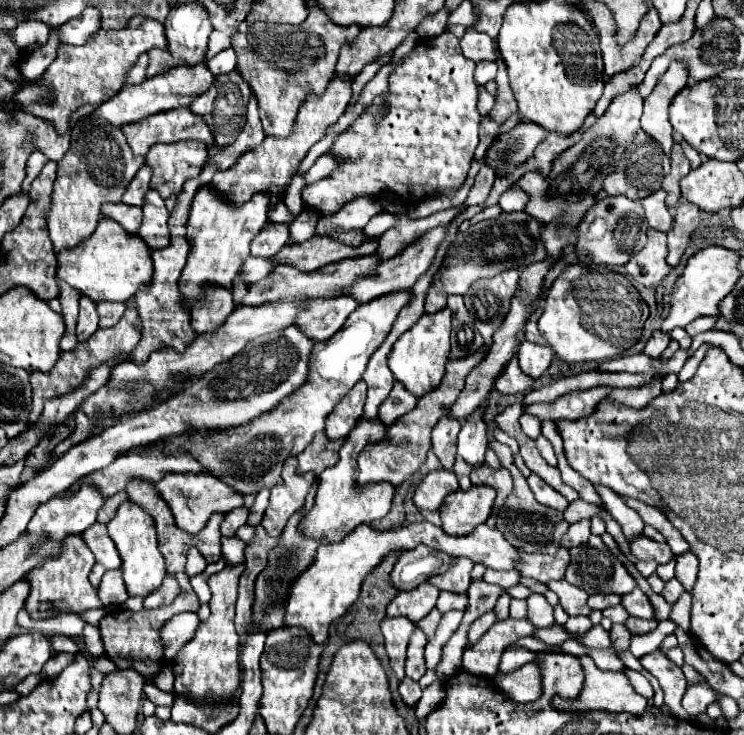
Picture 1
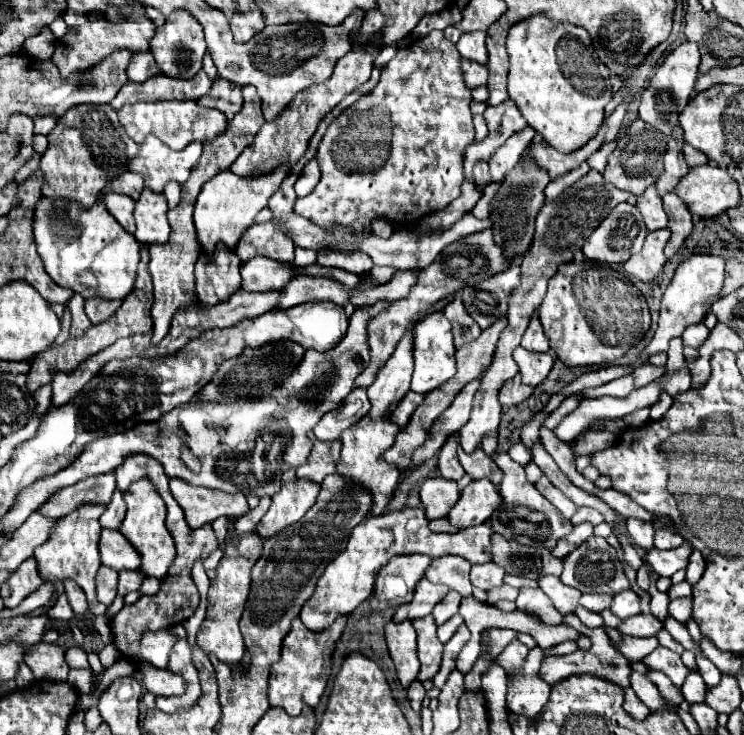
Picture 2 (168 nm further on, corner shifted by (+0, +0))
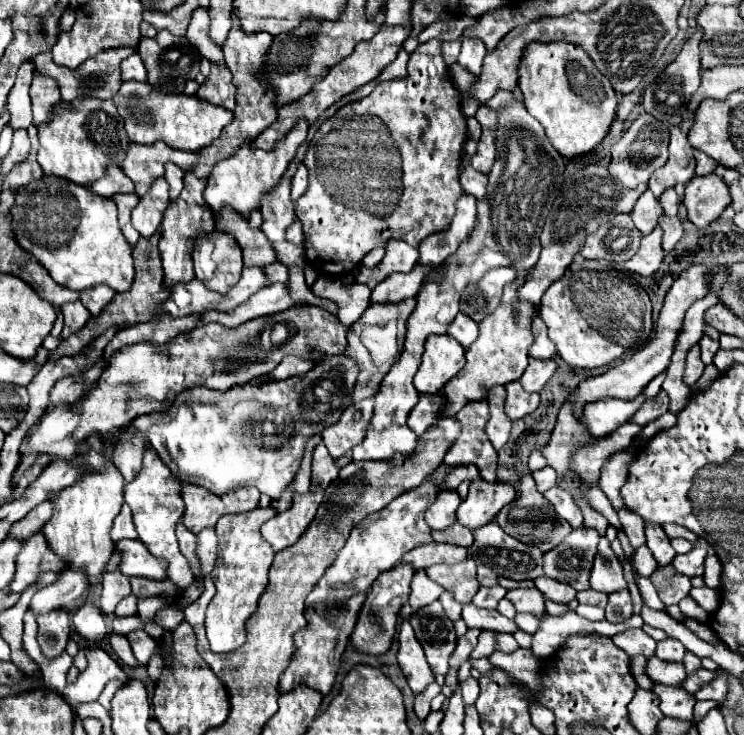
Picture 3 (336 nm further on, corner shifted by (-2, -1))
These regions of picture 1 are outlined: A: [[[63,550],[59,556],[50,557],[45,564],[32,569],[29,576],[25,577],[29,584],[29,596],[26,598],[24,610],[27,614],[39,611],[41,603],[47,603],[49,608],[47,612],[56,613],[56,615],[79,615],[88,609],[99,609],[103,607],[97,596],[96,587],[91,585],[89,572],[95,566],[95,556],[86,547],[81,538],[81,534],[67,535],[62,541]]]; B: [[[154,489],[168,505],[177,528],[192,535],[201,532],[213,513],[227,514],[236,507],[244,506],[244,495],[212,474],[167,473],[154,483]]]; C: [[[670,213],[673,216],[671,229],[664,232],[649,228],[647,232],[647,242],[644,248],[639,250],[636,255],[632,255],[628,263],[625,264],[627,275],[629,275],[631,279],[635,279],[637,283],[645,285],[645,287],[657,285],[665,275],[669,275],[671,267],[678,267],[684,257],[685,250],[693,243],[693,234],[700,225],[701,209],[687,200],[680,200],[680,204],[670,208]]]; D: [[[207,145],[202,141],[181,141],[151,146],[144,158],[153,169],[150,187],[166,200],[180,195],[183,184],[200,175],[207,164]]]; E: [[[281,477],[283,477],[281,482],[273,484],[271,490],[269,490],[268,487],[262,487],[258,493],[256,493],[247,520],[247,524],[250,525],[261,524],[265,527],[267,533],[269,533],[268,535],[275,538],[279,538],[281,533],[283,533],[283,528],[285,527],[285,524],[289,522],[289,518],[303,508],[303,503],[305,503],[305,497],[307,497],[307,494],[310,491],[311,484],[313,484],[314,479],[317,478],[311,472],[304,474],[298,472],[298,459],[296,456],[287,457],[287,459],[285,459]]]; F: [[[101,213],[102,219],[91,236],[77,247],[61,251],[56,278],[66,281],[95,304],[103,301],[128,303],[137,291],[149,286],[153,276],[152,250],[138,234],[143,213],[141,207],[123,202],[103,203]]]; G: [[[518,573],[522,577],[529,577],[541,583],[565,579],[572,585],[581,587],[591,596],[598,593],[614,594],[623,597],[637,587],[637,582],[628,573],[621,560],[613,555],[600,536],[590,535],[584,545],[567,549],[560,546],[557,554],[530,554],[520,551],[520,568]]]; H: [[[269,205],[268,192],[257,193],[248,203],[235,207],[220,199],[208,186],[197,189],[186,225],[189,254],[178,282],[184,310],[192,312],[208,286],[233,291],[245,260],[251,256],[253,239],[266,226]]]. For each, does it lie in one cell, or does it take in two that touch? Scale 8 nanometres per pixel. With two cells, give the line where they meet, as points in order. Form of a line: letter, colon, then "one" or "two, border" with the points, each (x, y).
A: one
B: one
C: two, border (666, 232), (667, 253), (665, 260), (670, 267)
D: one
E: two, border (270, 490), (267, 506), (260, 523)
F: two, border (102, 216), (111, 218), (129, 232), (137, 233)
G: two, border (570, 549), (570, 560), (565, 569), (564, 578)
H: one

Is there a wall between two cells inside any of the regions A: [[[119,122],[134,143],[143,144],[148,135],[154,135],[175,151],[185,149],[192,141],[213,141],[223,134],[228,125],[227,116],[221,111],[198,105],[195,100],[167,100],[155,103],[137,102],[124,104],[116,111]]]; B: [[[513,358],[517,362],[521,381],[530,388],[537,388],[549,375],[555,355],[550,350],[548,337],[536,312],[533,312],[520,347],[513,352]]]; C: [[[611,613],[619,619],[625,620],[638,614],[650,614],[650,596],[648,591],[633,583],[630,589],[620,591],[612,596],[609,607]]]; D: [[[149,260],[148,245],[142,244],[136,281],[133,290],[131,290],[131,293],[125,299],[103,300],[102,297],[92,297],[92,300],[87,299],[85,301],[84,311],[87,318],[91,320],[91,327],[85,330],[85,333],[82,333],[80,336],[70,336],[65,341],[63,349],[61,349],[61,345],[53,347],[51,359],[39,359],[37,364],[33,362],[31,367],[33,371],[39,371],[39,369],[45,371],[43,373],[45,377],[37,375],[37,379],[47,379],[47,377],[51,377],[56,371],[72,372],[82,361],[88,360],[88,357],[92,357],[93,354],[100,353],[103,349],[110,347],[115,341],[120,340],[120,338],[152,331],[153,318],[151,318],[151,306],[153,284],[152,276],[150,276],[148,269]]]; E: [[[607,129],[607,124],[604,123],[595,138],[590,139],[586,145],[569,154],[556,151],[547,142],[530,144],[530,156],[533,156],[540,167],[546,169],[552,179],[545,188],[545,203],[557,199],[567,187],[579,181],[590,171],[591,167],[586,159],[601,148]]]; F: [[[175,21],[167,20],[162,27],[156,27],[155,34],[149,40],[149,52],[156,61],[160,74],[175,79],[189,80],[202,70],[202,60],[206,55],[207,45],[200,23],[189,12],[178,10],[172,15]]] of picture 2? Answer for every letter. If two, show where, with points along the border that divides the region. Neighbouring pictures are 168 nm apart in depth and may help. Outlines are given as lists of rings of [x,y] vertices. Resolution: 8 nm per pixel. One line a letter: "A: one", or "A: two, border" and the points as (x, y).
A: one
B: two, border (520, 346), (534, 351), (550, 351)
C: two, border (630, 589), (638, 597), (640, 613)
D: two, border (122, 300), (107, 319), (92, 324)
E: two, border (585, 160), (575, 168), (552, 180)
F: one

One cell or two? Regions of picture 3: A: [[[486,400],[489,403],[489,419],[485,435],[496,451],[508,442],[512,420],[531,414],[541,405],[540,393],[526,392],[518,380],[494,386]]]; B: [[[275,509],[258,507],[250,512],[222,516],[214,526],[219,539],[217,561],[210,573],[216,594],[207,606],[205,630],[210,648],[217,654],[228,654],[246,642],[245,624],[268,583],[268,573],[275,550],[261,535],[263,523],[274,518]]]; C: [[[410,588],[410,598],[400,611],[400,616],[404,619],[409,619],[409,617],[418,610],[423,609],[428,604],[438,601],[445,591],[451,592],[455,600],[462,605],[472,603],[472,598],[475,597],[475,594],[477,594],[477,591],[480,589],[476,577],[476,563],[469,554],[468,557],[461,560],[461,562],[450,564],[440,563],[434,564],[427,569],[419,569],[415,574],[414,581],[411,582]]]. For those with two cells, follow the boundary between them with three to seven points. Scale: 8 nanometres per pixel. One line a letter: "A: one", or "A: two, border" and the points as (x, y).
A: two, border (504, 385), (505, 399), (503, 409), (511, 421)
B: one
C: two, border (426, 569), (425, 572), (446, 590)

